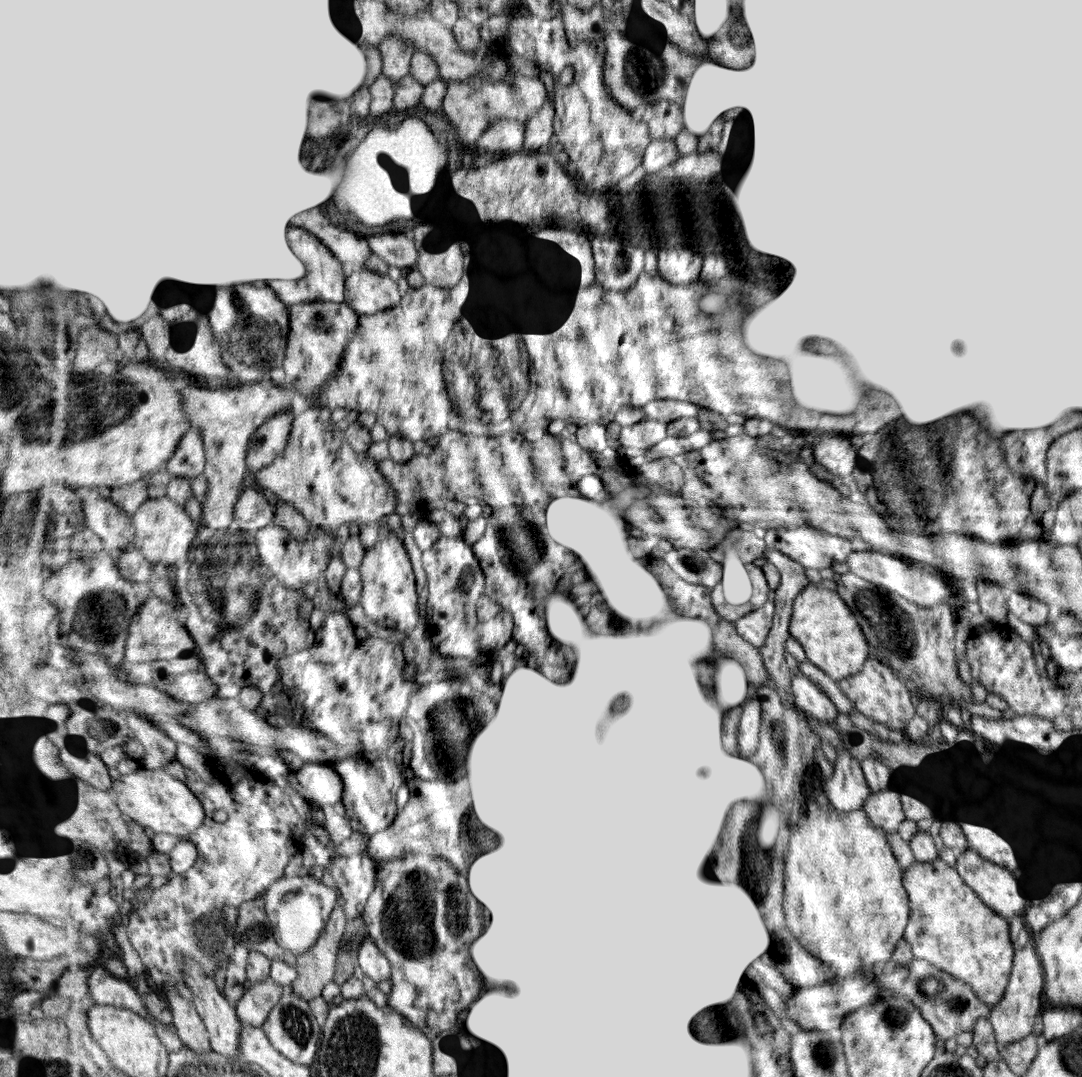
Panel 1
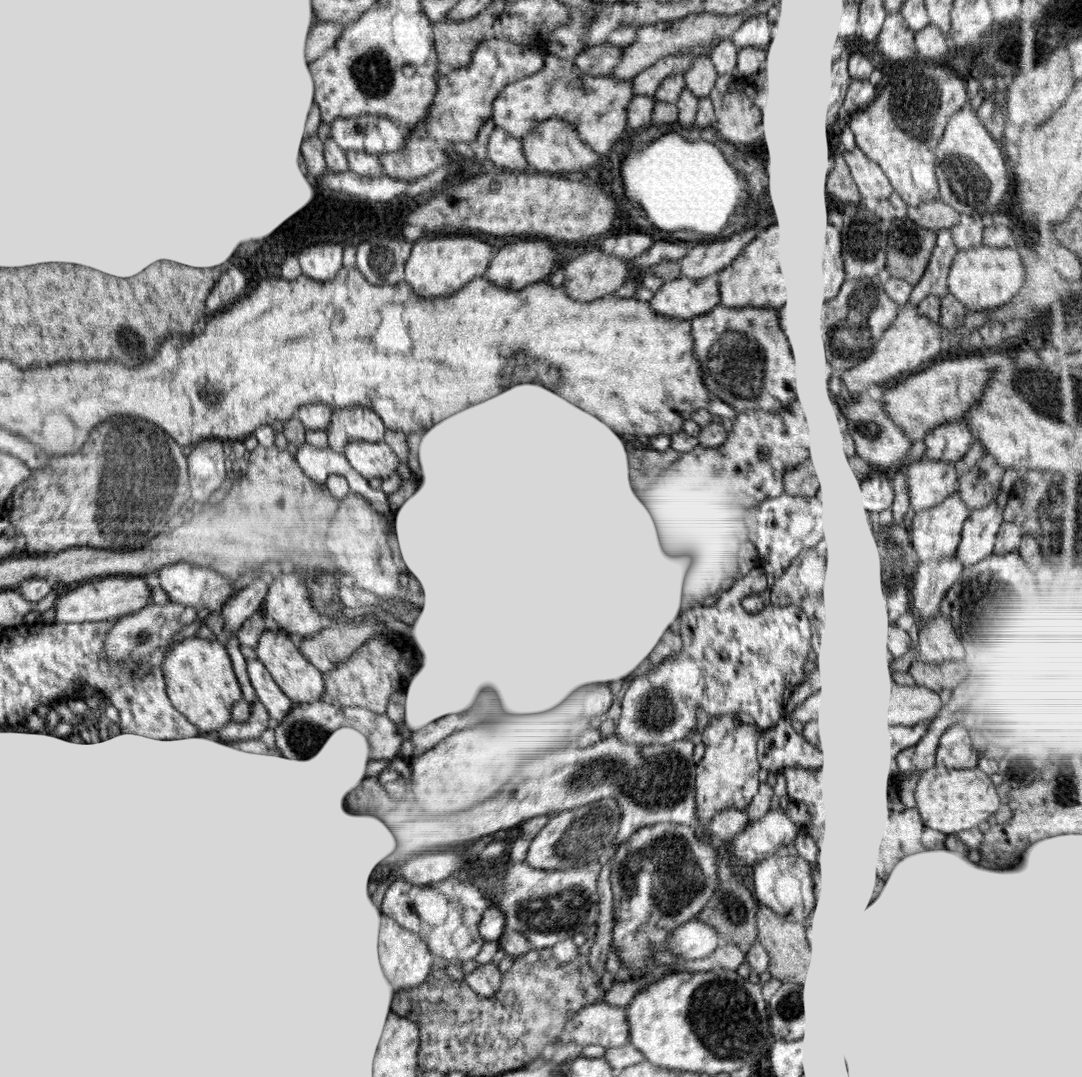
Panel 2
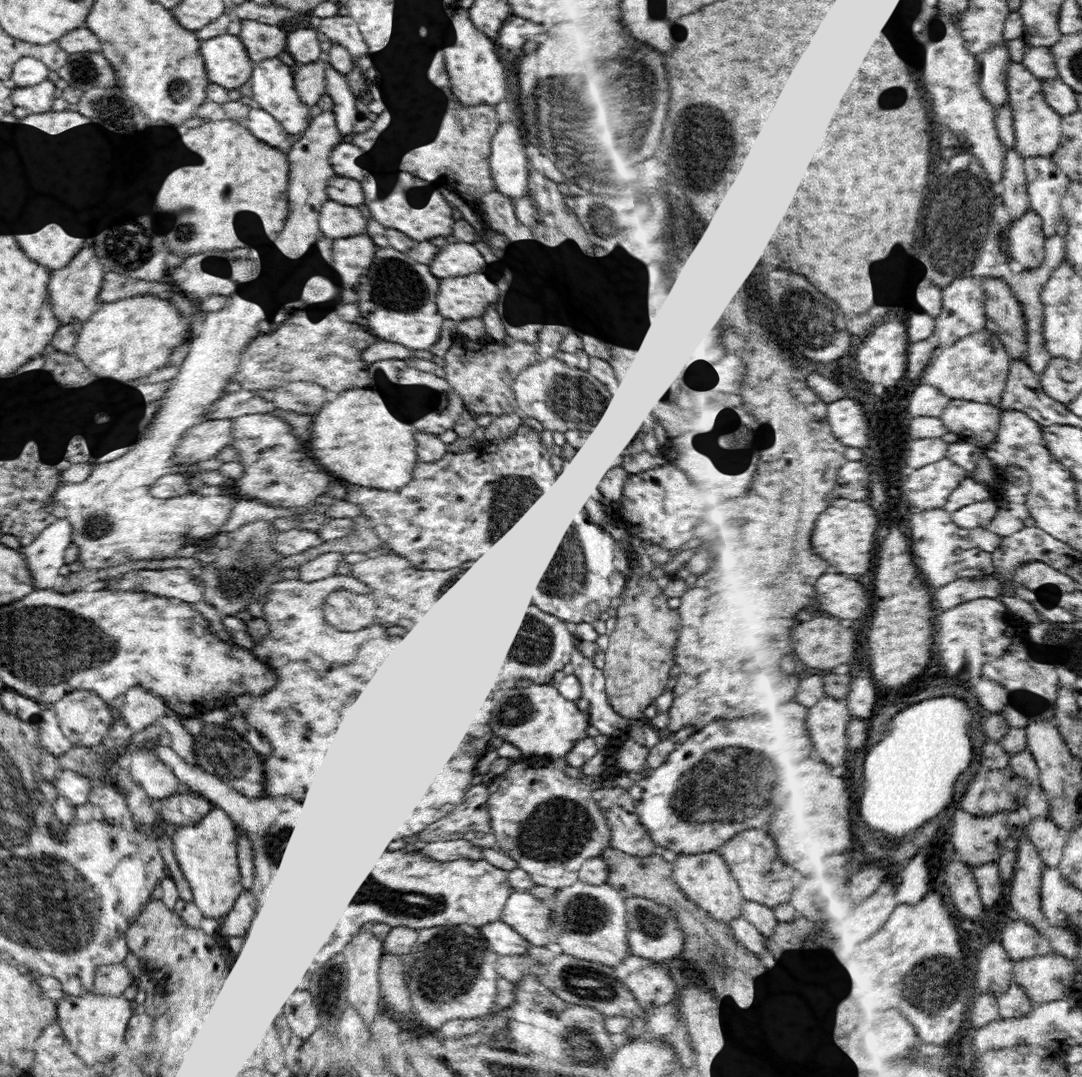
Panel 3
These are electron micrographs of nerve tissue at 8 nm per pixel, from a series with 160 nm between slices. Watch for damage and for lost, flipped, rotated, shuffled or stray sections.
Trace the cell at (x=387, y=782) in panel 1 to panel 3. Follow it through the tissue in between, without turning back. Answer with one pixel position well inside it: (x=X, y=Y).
(x=97, y=639)

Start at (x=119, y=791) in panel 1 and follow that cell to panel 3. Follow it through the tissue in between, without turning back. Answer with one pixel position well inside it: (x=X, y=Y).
(x=209, y=863)

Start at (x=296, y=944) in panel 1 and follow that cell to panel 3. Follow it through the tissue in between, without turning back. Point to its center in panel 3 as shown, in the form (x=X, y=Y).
(x=83, y=718)

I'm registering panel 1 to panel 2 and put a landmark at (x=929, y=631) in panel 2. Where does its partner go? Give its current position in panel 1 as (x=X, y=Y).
(x=168, y=645)

